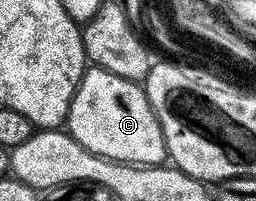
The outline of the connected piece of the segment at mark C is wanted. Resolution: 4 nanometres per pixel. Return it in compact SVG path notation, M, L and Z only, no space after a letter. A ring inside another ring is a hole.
M90 67L82 74L82 82L70 104L68 132L88 151L107 157L109 161L124 161L127 165L160 165L168 157L164 135L148 103L145 88L139 82L120 79L120 75L112 75L112 71L107 69Z

